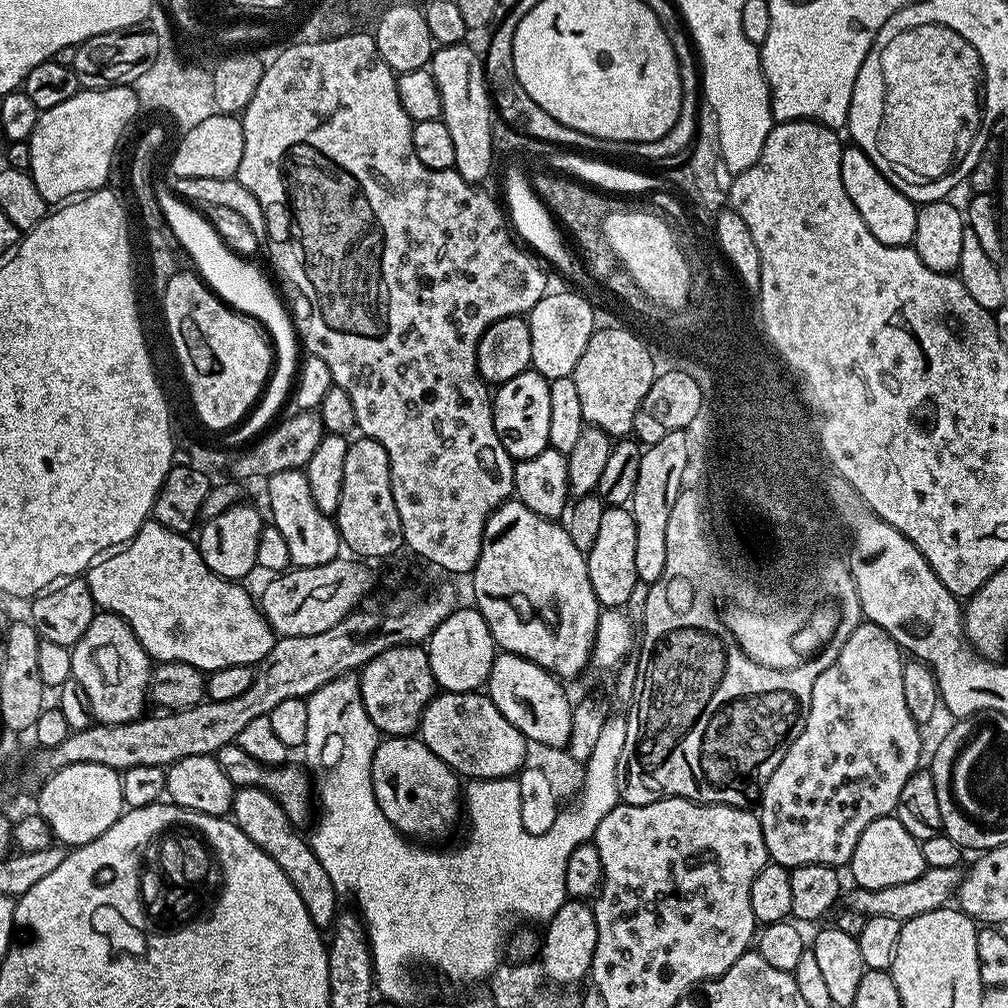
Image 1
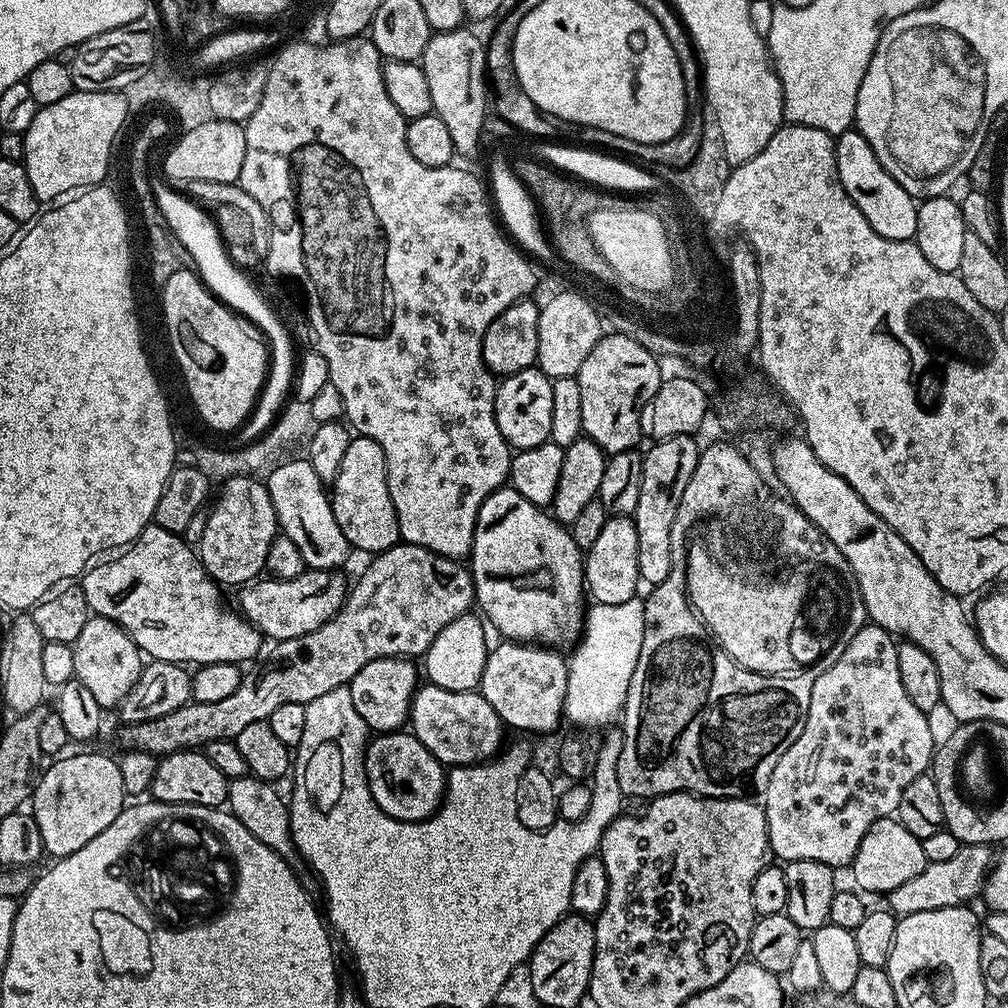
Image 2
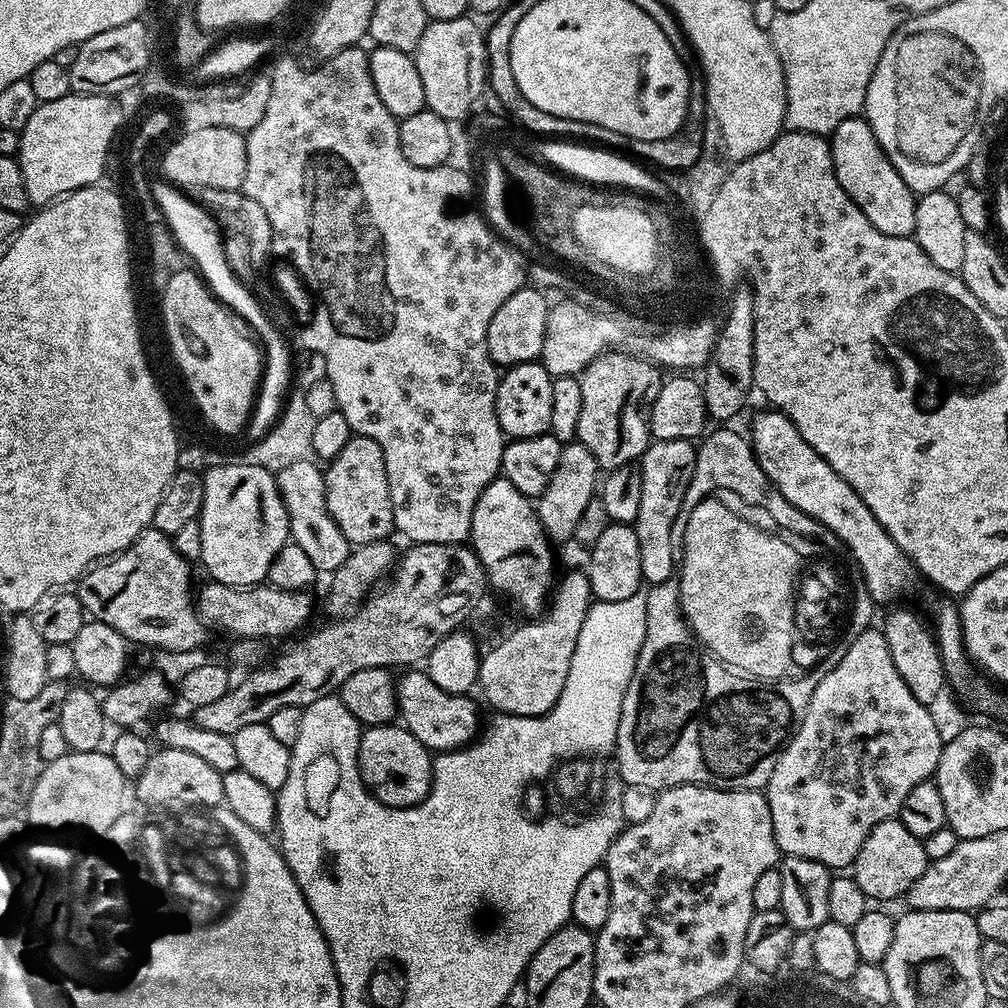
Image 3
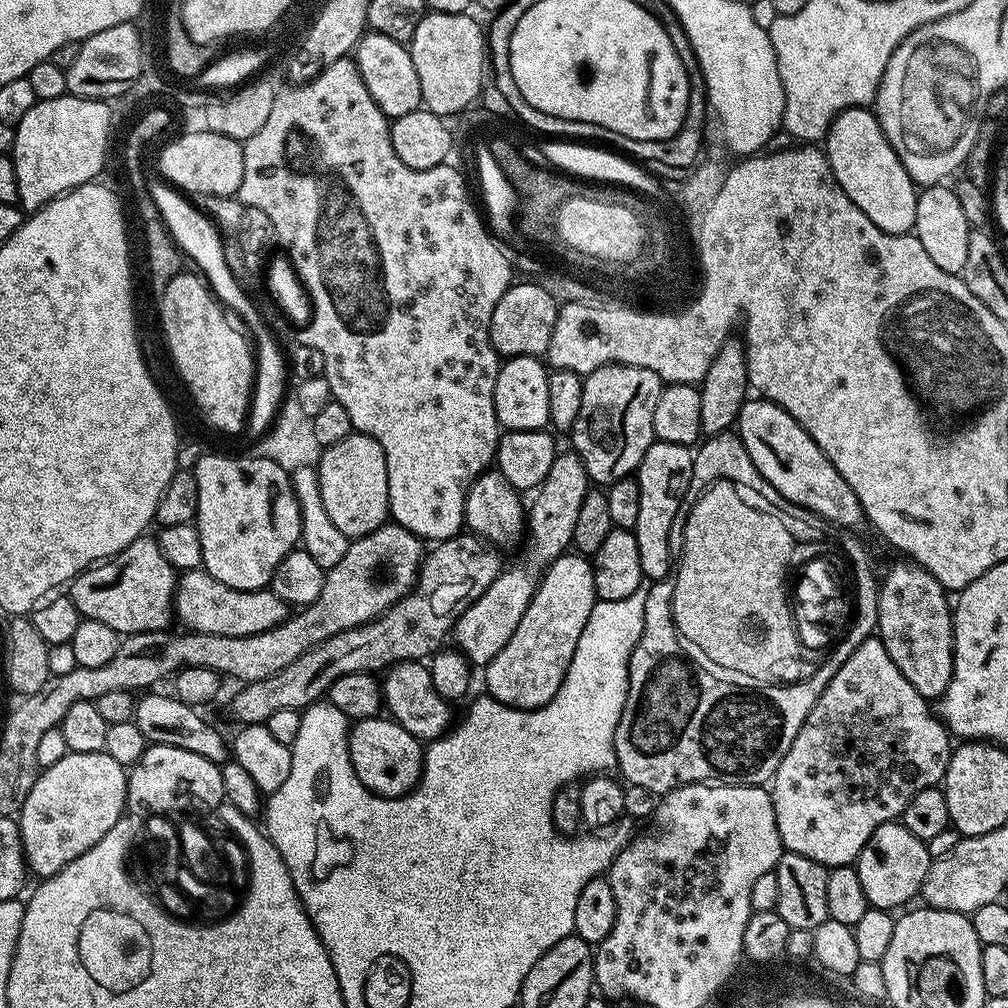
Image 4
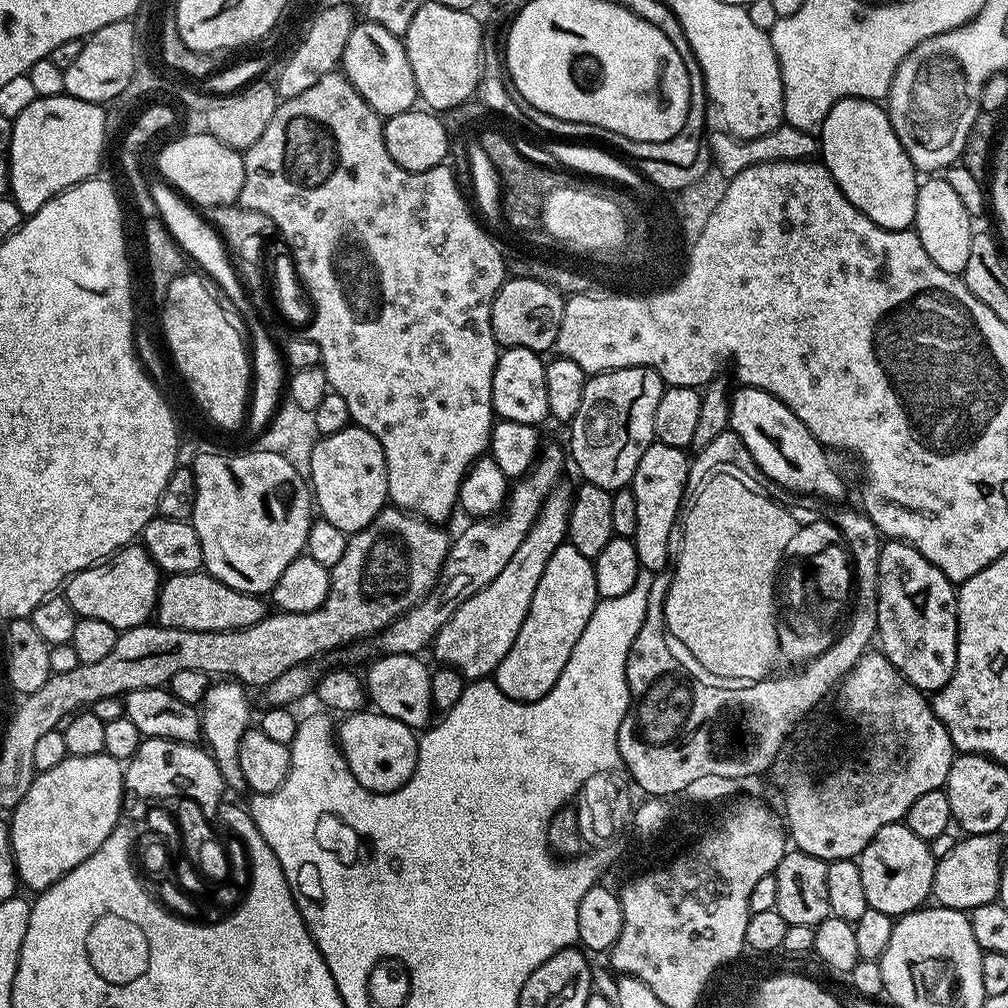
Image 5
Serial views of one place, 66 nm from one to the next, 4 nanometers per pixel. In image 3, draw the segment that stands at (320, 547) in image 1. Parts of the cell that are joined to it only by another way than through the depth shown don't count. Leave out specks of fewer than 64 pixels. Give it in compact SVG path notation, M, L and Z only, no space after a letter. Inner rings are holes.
M315 459L291 463L280 472L275 473L276 485L280 488L282 502L288 511L288 530L291 543L302 546L302 550L314 562L317 573L331 574L346 562L350 545L346 534L338 530L334 518L326 506L324 489L324 472Z

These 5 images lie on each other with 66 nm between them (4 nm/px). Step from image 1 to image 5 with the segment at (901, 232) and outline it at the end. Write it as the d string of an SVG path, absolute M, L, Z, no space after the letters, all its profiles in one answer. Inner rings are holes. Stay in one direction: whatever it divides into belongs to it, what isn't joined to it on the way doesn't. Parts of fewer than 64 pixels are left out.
M853 96L838 101L820 127L818 152L844 197L866 218L893 230L913 227L918 170L898 140L883 103Z

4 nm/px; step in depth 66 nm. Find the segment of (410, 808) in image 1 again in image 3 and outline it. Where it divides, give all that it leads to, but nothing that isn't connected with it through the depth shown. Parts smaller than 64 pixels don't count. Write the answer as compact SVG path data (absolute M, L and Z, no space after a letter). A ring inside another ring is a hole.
M399 723L374 724L365 727L359 733L356 746L356 765L360 767L360 776L364 784L386 806L391 808L415 808L417 804L428 797L428 791L432 785L432 761L433 753L414 734Z

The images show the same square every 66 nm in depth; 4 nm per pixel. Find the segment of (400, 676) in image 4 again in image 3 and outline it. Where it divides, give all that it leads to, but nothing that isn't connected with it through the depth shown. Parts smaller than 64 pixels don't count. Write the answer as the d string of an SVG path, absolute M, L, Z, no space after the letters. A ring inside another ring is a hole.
M408 670L404 674L404 677L399 677L396 685L398 716L403 727L412 732L418 742L425 744L433 753L439 754L463 748L477 739L482 728L482 719L480 720L479 714L476 713L476 704L471 700L471 695L450 694L442 690L442 686L434 686L434 682L424 670Z

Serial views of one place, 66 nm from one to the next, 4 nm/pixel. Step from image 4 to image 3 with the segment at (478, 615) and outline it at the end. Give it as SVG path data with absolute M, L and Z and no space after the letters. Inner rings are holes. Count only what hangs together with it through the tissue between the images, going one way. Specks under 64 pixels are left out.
M568 442L561 447L558 466L554 466L554 474L550 474L550 482L546 482L546 490L542 490L542 494L534 504L549 540L559 542L559 540L573 539L574 530L578 526L578 517L584 513L586 505L597 495L601 476L602 469L598 466L594 454L590 454L590 450L586 450L584 444Z

